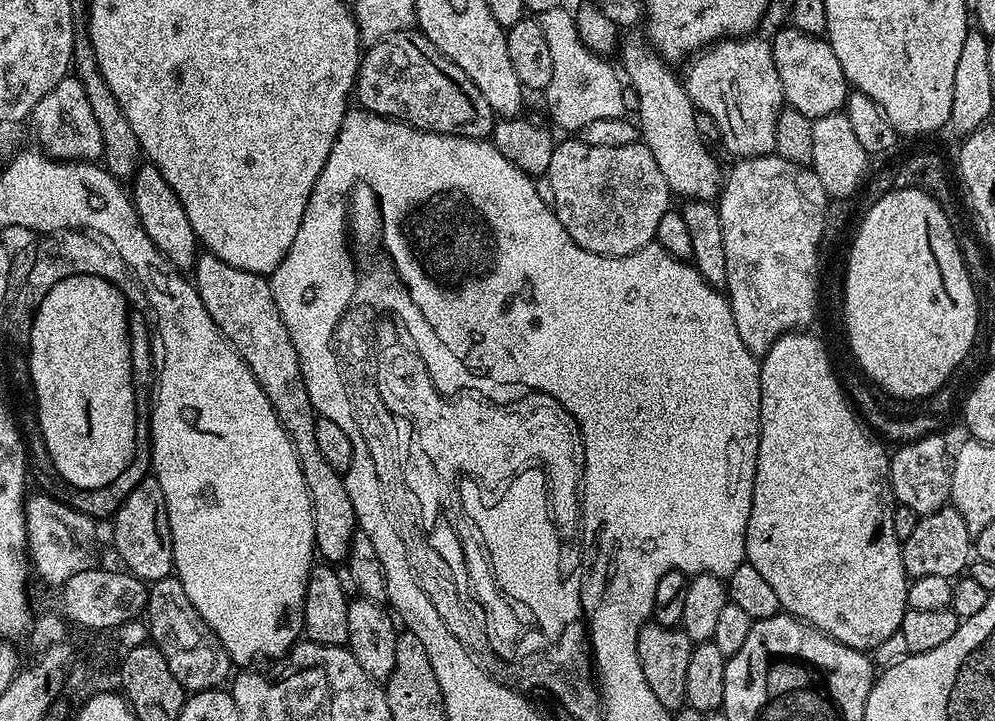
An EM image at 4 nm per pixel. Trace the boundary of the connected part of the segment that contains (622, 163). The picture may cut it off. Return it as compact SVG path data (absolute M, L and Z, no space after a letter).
M579 138L560 140L550 158L546 175L553 187L554 198L551 207L558 222L570 234L570 238L582 250L590 250L599 256L629 256L646 245L653 243L662 214L670 211L670 193L654 154L642 142L624 146L590 146Z

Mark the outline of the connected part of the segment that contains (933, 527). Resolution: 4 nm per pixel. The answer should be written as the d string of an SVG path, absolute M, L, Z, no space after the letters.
M945 506L928 516L921 516L917 524L902 540L900 557L909 577L947 576L956 578L967 569L974 552L974 536L969 532L962 514L956 508Z

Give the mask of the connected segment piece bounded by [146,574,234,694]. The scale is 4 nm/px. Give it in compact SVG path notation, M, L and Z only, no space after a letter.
M174 574L148 584L146 623L151 643L155 644L158 650L162 650L162 658L166 658L174 678L178 678L185 693L220 688L223 680L229 679L234 665L228 652L220 645L220 640L214 634L214 630L210 630L202 614L194 610L194 602L186 598L186 590Z

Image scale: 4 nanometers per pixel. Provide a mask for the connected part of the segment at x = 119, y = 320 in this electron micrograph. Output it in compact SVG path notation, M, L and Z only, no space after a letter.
M67 276L62 278L42 298L39 308L32 317L30 338L26 341L26 361L28 366L28 379L30 387L36 391L36 420L41 437L44 439L48 458L55 468L55 475L64 479L74 490L91 490L103 488L126 470L135 452L135 386L132 382L131 342L128 331L128 315L130 304L124 301L124 296L115 288L111 279L103 276Z

